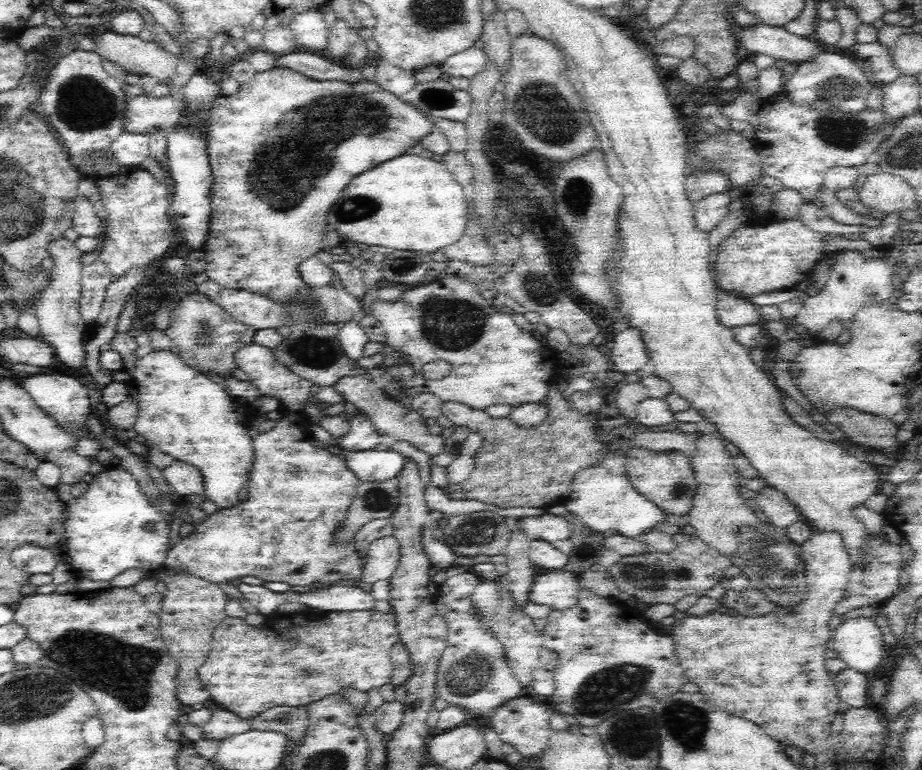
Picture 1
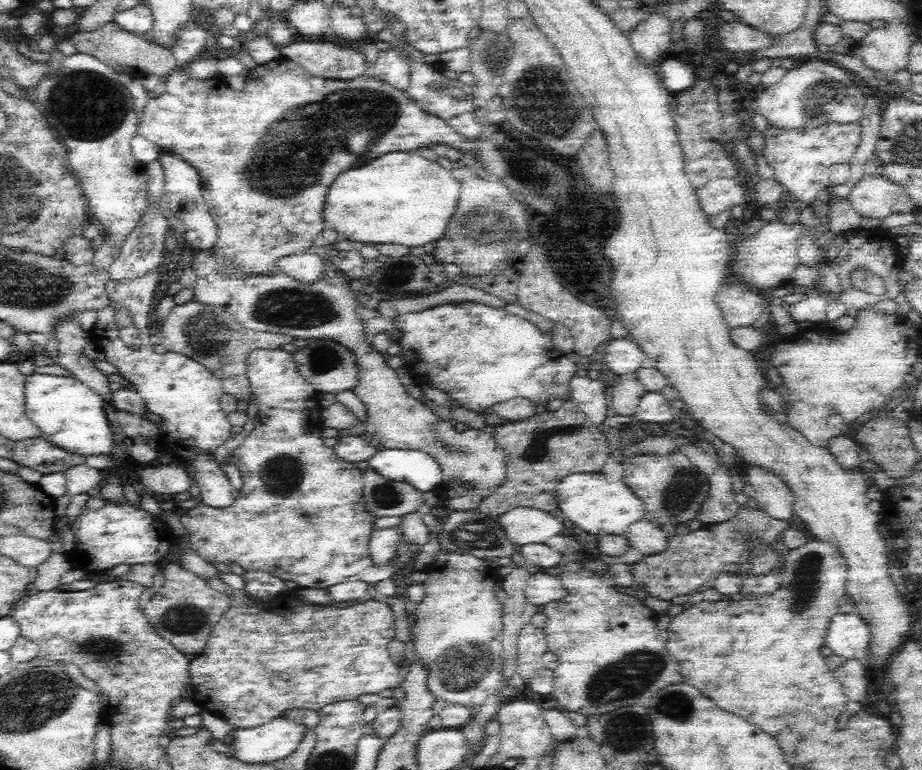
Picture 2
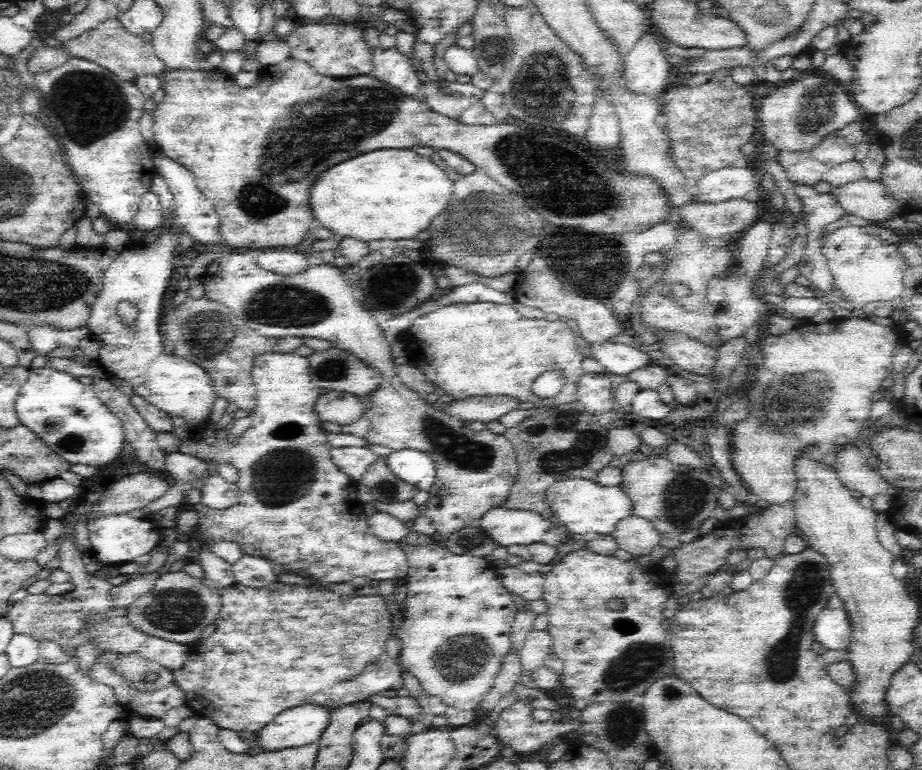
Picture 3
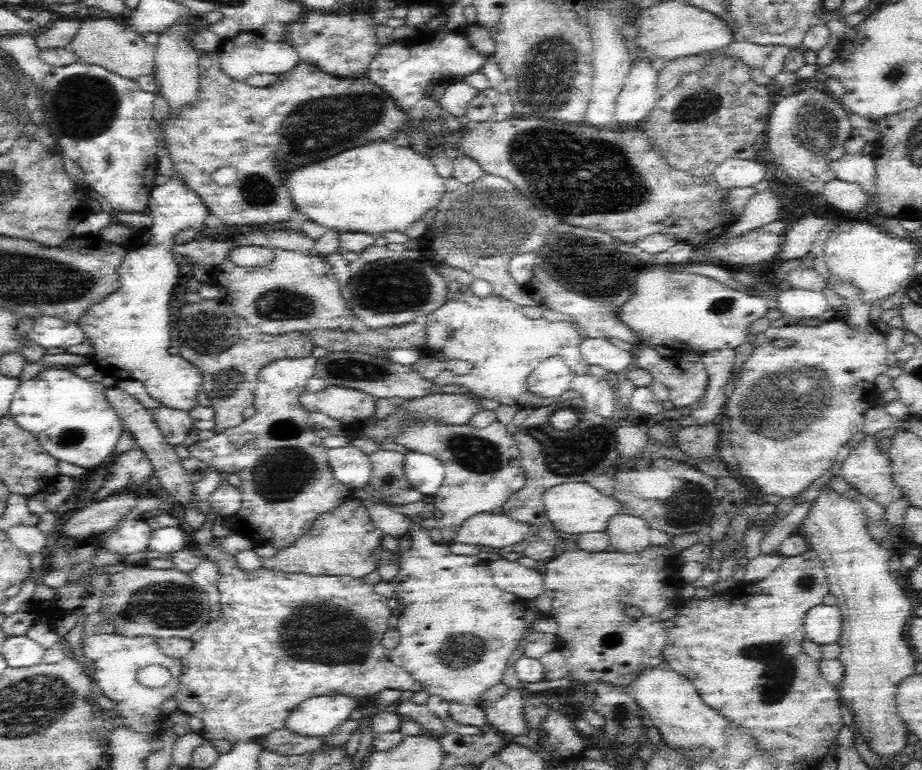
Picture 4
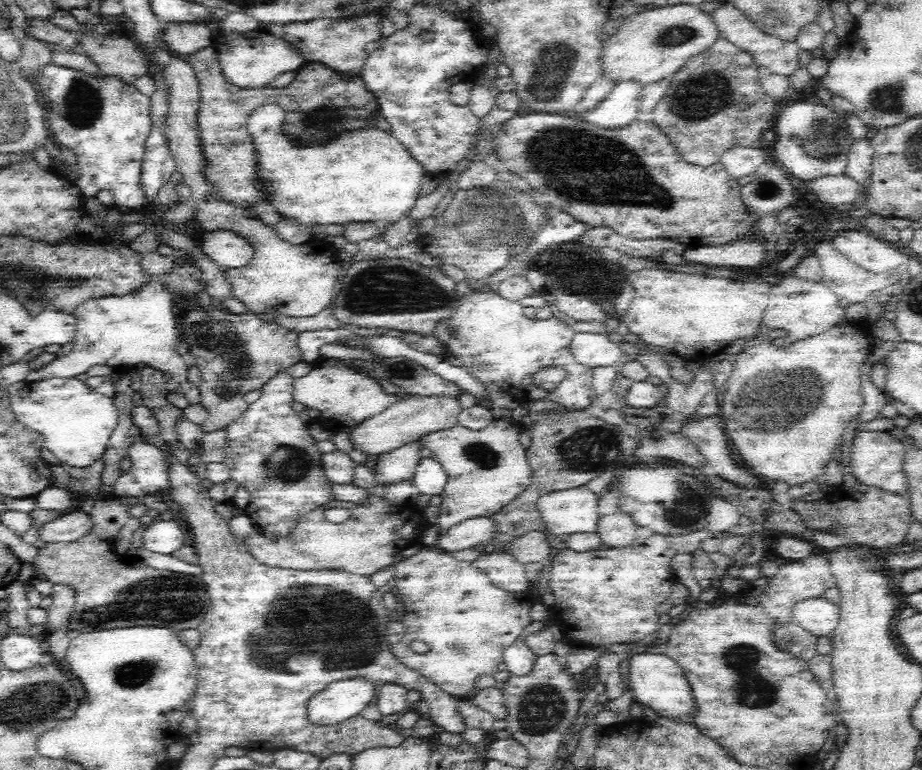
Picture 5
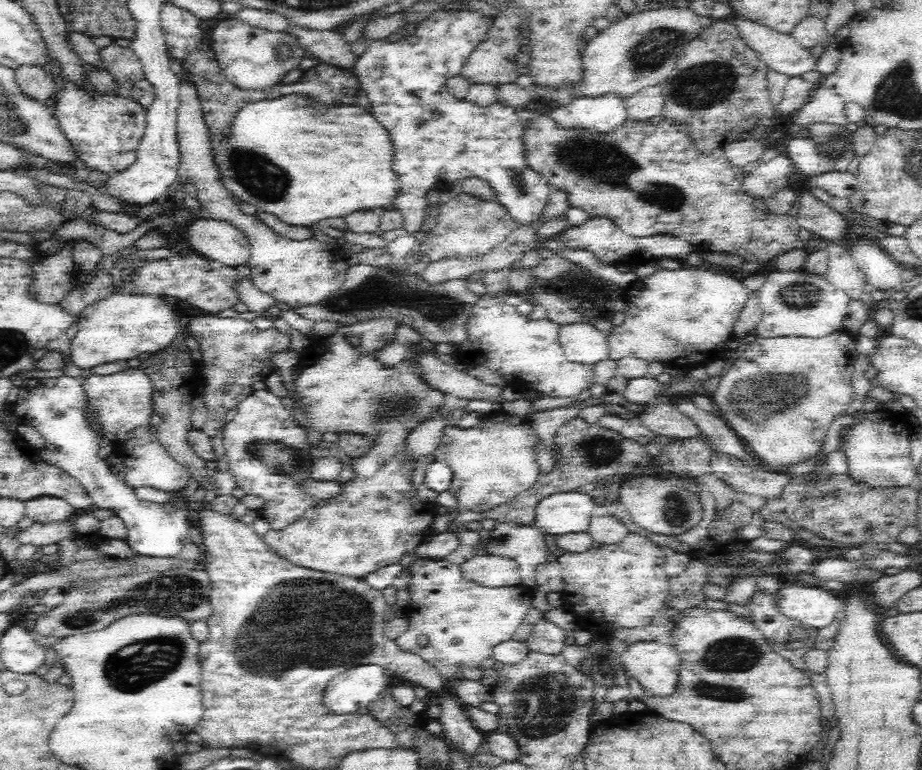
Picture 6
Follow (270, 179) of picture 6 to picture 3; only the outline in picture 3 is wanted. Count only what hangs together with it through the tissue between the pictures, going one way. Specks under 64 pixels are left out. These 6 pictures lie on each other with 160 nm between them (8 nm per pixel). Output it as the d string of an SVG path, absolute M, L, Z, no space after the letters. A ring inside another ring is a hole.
M411 149L374 150L350 158L322 174L320 182L312 186L310 200L319 227L328 229L335 238L352 238L367 243L371 240L421 240L432 222L451 204L453 184L446 170L440 169L432 160L419 156Z

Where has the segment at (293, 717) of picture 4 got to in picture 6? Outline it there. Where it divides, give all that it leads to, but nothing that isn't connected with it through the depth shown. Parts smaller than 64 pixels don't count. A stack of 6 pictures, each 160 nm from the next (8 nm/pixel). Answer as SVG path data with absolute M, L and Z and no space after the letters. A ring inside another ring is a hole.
M352 667L327 684L323 695L324 709L335 715L356 714L361 708L369 708L387 686L382 667Z

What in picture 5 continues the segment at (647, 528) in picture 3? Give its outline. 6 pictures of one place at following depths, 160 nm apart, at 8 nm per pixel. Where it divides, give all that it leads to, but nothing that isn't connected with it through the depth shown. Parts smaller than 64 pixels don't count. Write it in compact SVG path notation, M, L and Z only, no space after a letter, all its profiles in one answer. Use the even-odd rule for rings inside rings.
M619 511L600 516L597 533L600 535L605 548L622 548L639 541L638 535L636 535L638 527L630 515Z

